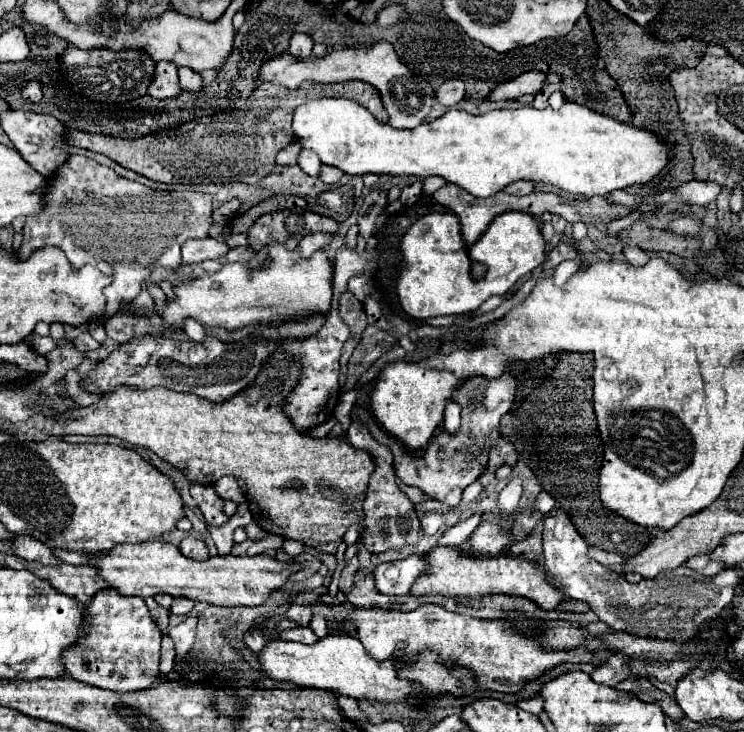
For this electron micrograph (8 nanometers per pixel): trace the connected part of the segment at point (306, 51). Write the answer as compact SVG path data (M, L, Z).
M295 34L289 44L289 54L295 58L307 58L311 56L311 48L313 48L313 40L307 34Z

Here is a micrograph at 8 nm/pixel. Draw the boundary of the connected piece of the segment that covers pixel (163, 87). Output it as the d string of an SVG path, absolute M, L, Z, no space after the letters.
M157 62L155 70L155 80L149 86L149 94L157 100L167 100L179 96L181 86L179 86L179 74L177 66L171 62Z

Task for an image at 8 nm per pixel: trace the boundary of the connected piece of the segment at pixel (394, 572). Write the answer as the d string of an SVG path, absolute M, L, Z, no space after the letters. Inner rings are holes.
M417 554L395 562L383 562L373 570L377 590L395 596L411 594L411 586L423 572L427 572L427 558Z

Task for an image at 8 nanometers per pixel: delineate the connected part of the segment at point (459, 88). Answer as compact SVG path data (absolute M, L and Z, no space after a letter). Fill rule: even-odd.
M447 80L441 88L437 88L437 102L443 106L455 106L465 96L465 86L461 80Z

